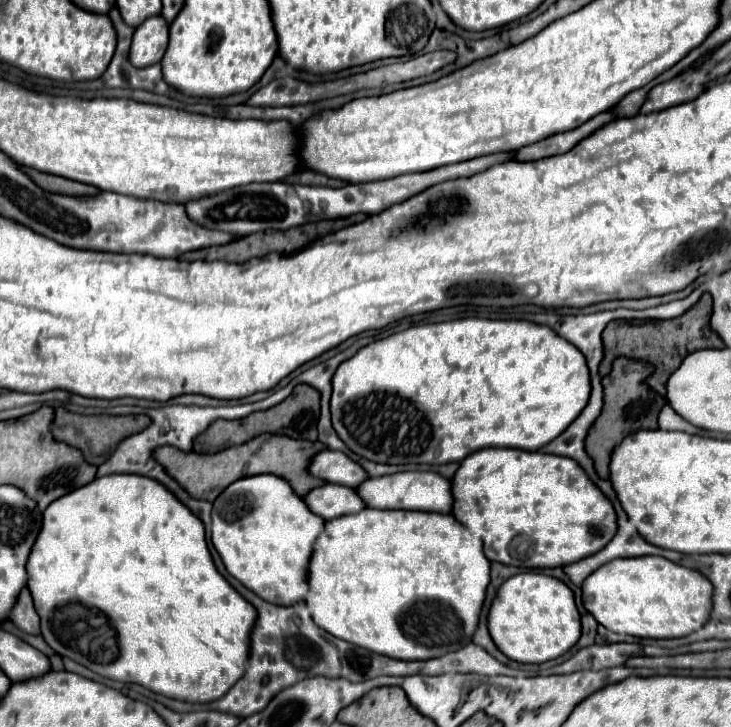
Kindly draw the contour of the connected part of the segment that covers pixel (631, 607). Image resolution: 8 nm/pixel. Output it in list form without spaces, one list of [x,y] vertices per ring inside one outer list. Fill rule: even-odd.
[[[663,557],[615,559],[599,567],[583,583],[585,609],[607,629],[633,637],[675,639],[701,629],[713,609],[713,583]]]

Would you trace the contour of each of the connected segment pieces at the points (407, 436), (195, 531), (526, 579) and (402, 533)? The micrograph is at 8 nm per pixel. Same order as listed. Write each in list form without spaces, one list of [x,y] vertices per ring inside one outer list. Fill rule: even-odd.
[[[465,317],[455,321],[443,321],[443,323],[431,323],[431,325],[417,325],[409,327],[401,333],[389,335],[381,341],[375,341],[363,349],[359,349],[351,359],[341,363],[333,377],[333,395],[331,395],[331,415],[333,415],[333,427],[337,435],[345,441],[345,445],[375,463],[427,463],[427,465],[443,465],[451,461],[463,461],[473,451],[485,449],[485,447],[517,447],[525,451],[539,451],[549,443],[549,439],[555,439],[577,419],[577,415],[585,409],[585,403],[589,403],[591,395],[591,381],[589,381],[589,367],[585,363],[585,357],[573,343],[565,341],[561,335],[557,335],[547,325],[537,325],[531,321],[515,321],[515,319],[481,319],[481,317]]]
[[[113,473],[113,475],[97,477],[93,483],[85,485],[77,491],[71,491],[69,495],[63,495],[61,499],[57,499],[57,503],[51,503],[45,509],[45,525],[41,527],[41,535],[37,537],[37,543],[33,545],[33,551],[29,555],[27,571],[29,571],[27,587],[35,599],[35,607],[41,617],[43,639],[61,657],[69,657],[69,659],[77,661],[79,665],[85,665],[93,673],[99,673],[103,677],[123,681],[123,683],[137,683],[137,685],[143,685],[157,694],[173,697],[179,701],[187,701],[187,703],[209,703],[209,701],[219,699],[245,673],[247,659],[249,659],[249,643],[251,643],[249,635],[251,635],[253,623],[257,619],[255,617],[257,611],[215,569],[215,563],[207,549],[205,529],[203,529],[201,519],[197,519],[189,511],[189,507],[185,507],[169,489],[165,489],[155,479],[141,477],[141,475]]]
[[[519,573],[509,577],[497,591],[487,625],[495,645],[509,659],[519,663],[545,663],[557,659],[581,637],[581,615],[573,591],[563,581],[541,573]]]
[[[367,507],[365,511],[359,511],[357,515],[343,515],[341,519],[331,519],[329,523],[325,523],[325,531],[319,535],[315,543],[313,559],[309,563],[309,595],[305,595],[305,603],[313,619],[325,631],[333,633],[339,639],[345,639],[369,651],[377,651],[379,655],[389,655],[393,659],[427,661],[427,659],[435,659],[451,651],[457,651],[465,647],[467,643],[471,643],[477,623],[479,623],[479,615],[483,609],[489,583],[491,583],[491,563],[483,553],[481,539],[475,537],[467,527],[461,527],[461,523],[453,515],[425,513],[425,511],[381,511],[381,509]]]

